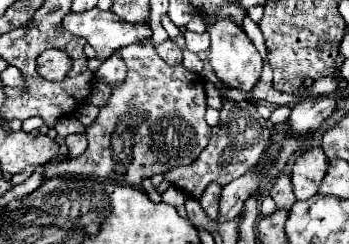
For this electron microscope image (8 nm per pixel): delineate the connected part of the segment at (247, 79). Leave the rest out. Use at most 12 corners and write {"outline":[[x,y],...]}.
{"outline":[[233,19],[209,27],[209,63],[235,89],[253,89],[263,59]]}

